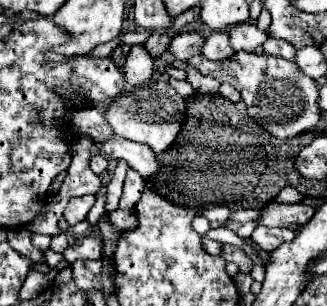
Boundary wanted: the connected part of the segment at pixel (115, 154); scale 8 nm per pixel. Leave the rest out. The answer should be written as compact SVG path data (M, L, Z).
M110 136L110 138L102 140L100 144L98 142L94 142L94 144L100 148L100 152L106 158L128 162L128 166L134 168L136 172L140 172L142 178L150 178L156 172L160 172L156 154L146 144L132 142L126 138L116 138L116 136Z

